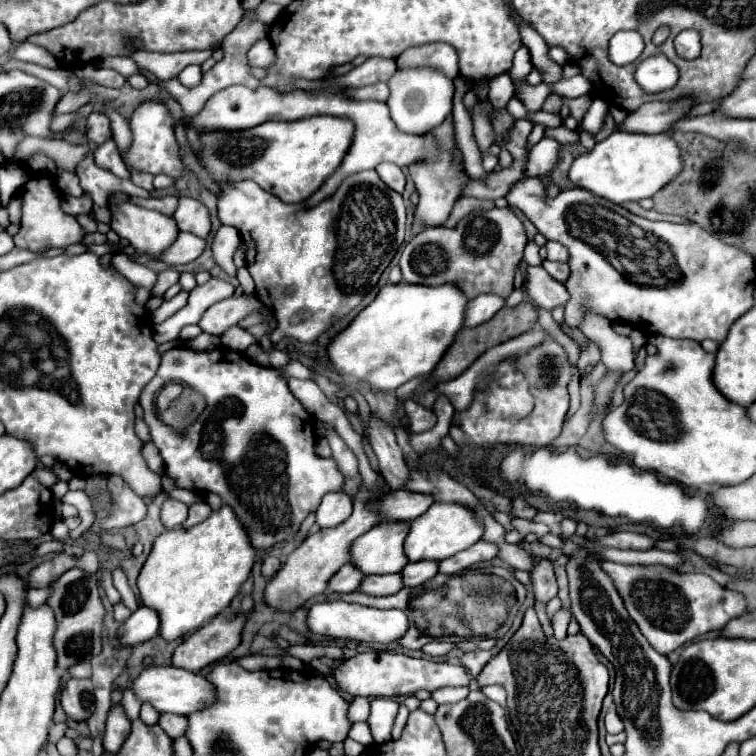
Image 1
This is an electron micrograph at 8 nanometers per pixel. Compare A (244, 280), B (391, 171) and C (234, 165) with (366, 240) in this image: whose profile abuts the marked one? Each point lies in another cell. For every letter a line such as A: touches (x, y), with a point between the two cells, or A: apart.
A: touches (252, 278)
B: touches (386, 183)
C: touches (263, 188)

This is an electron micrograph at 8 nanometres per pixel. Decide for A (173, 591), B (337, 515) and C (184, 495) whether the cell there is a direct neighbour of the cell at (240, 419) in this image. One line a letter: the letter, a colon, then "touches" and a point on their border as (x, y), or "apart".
A: touches (241, 526)
B: touches (325, 495)
C: touches (187, 489)

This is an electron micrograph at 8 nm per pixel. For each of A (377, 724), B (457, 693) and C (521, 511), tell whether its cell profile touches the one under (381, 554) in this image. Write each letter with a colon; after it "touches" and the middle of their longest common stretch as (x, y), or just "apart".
A: apart
B: apart
C: apart

